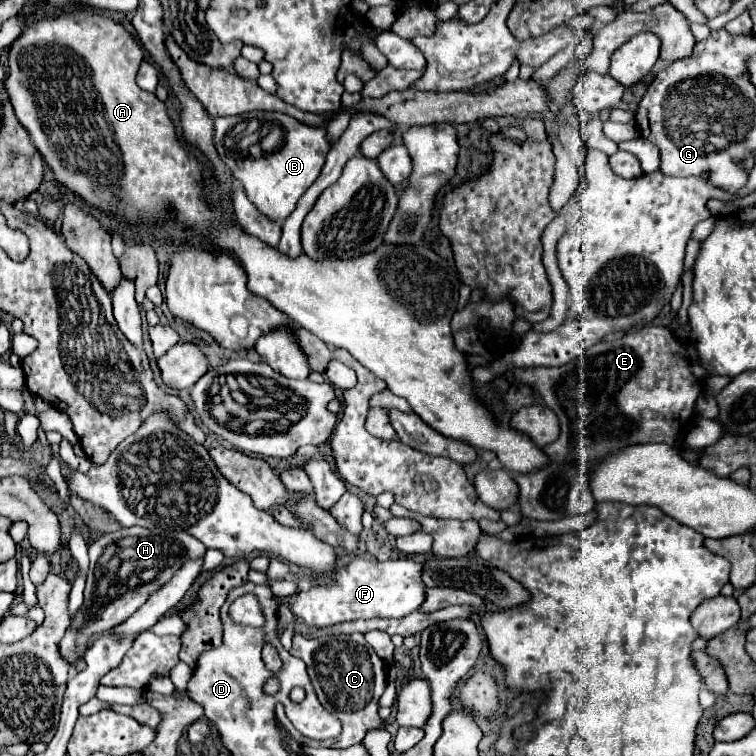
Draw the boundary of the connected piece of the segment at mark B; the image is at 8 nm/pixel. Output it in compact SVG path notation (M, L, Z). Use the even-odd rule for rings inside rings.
M269 111L215 119L213 141L215 141L219 157L229 167L231 175L243 185L249 201L271 221L283 221L293 213L299 197L319 177L321 167L325 163L325 155L331 149L329 141L325 139L323 127L309 127L309 125L299 123L297 119L293 119L289 115L269 113ZM251 119L259 121L257 139L255 139L255 131L249 133ZM255 141L263 149L261 159L249 157L247 149Z

